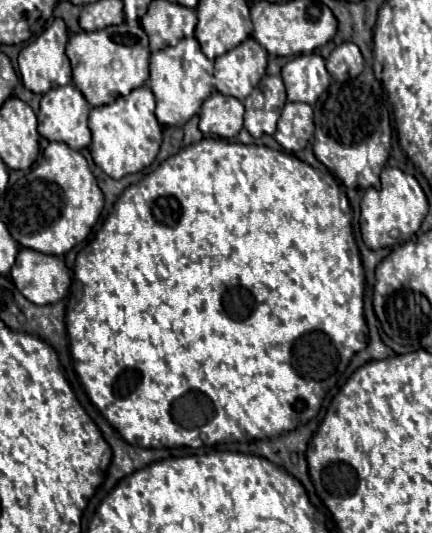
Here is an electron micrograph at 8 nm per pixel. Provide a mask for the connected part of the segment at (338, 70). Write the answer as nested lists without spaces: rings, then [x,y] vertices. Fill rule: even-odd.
[[[342,43],[340,47],[336,47],[328,61],[326,61],[326,69],[335,80],[344,83],[362,73],[364,61],[360,55],[360,49],[354,43]]]

